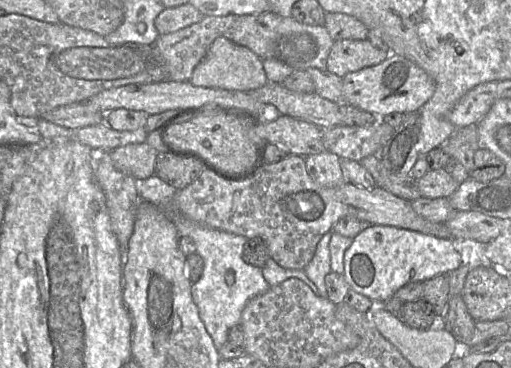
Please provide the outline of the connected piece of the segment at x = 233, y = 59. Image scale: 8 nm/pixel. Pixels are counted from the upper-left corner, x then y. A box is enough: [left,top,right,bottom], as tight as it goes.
[190,37,268,91]

